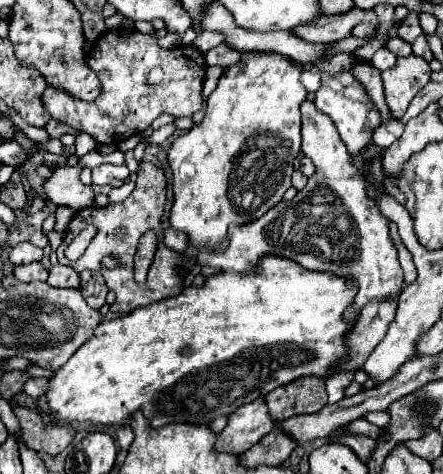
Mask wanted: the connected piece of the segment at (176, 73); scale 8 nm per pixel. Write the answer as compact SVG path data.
M134 28L106 30L94 48L86 54L86 64L96 72L102 92L94 102L84 102L68 96L58 86L48 86L42 94L46 112L80 132L90 134L98 144L120 144L122 140L150 128L160 114L172 114L174 118L192 116L204 104L202 82L206 62L200 50L186 48L160 48L154 34L142 34Z

